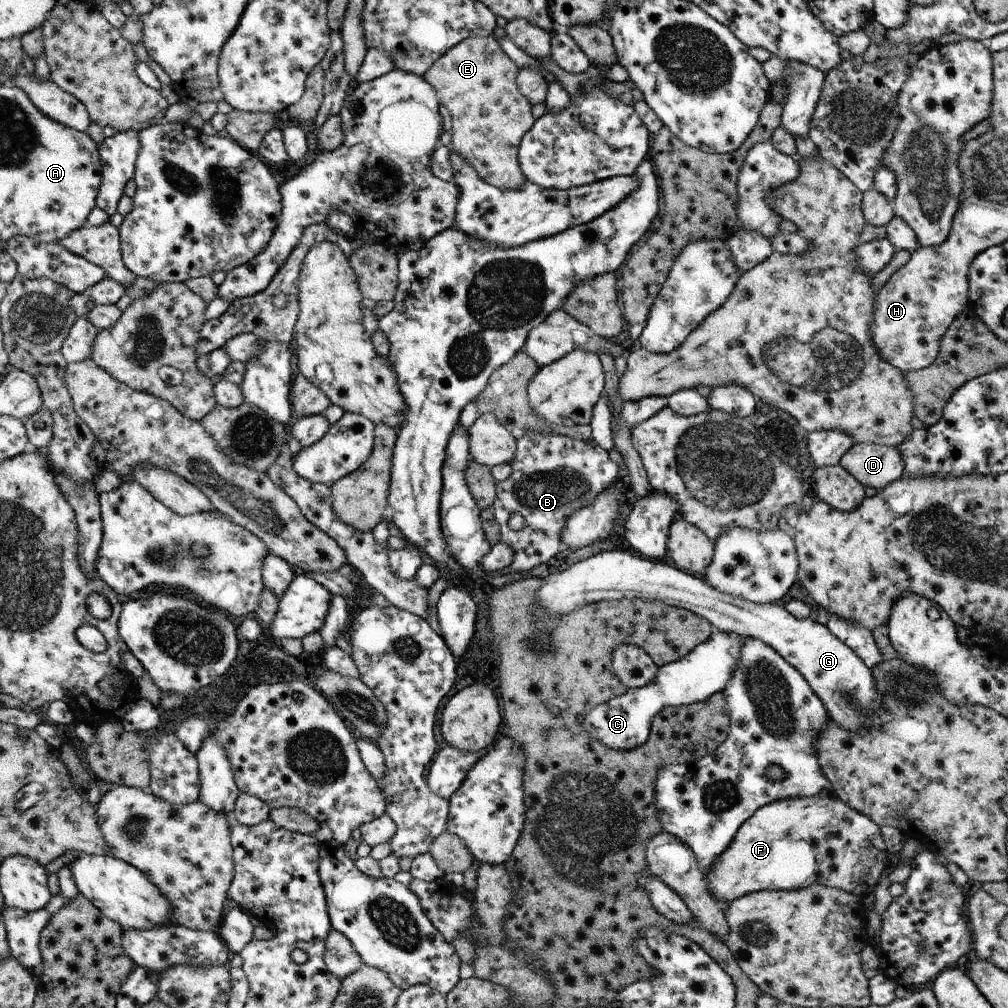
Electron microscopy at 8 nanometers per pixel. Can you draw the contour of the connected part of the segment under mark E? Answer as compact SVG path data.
M471 36L454 45L443 54L423 77L437 90L437 94L451 114L451 143L449 148L461 154L488 183L501 189L515 189L526 181L519 165L519 146L524 136L535 124L532 104L523 95L518 85L519 69L500 43L489 37Z

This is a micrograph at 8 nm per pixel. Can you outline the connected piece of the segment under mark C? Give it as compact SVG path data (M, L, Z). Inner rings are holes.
M715 630L709 639L689 652L684 658L657 669L656 678L639 689L627 692L598 706L584 719L584 728L591 737L602 741L614 750L632 750L648 740L653 716L664 707L688 706L707 699L724 690L726 683L737 669L743 638L733 633Z

